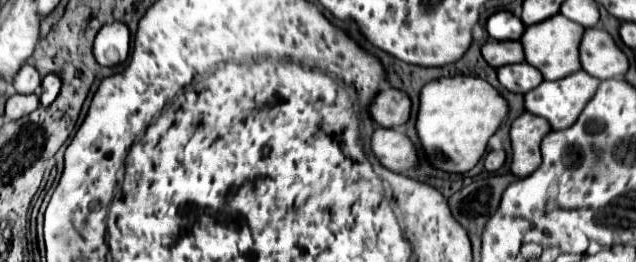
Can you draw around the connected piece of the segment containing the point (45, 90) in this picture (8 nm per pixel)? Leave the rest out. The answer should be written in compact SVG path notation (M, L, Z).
M57 72L47 74L41 82L41 106L49 106L57 94L61 90L61 76L57 76Z

